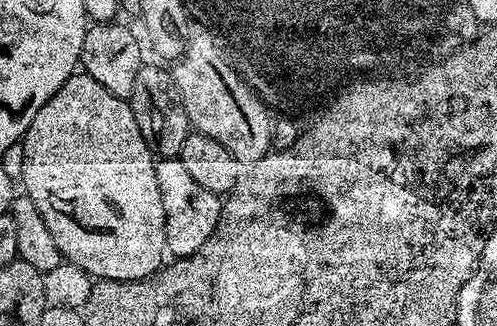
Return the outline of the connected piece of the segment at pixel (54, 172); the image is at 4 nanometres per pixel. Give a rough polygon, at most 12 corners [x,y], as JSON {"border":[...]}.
{"border":[[78,70],[23,139],[24,195],[98,280],[166,259],[157,160]]}

